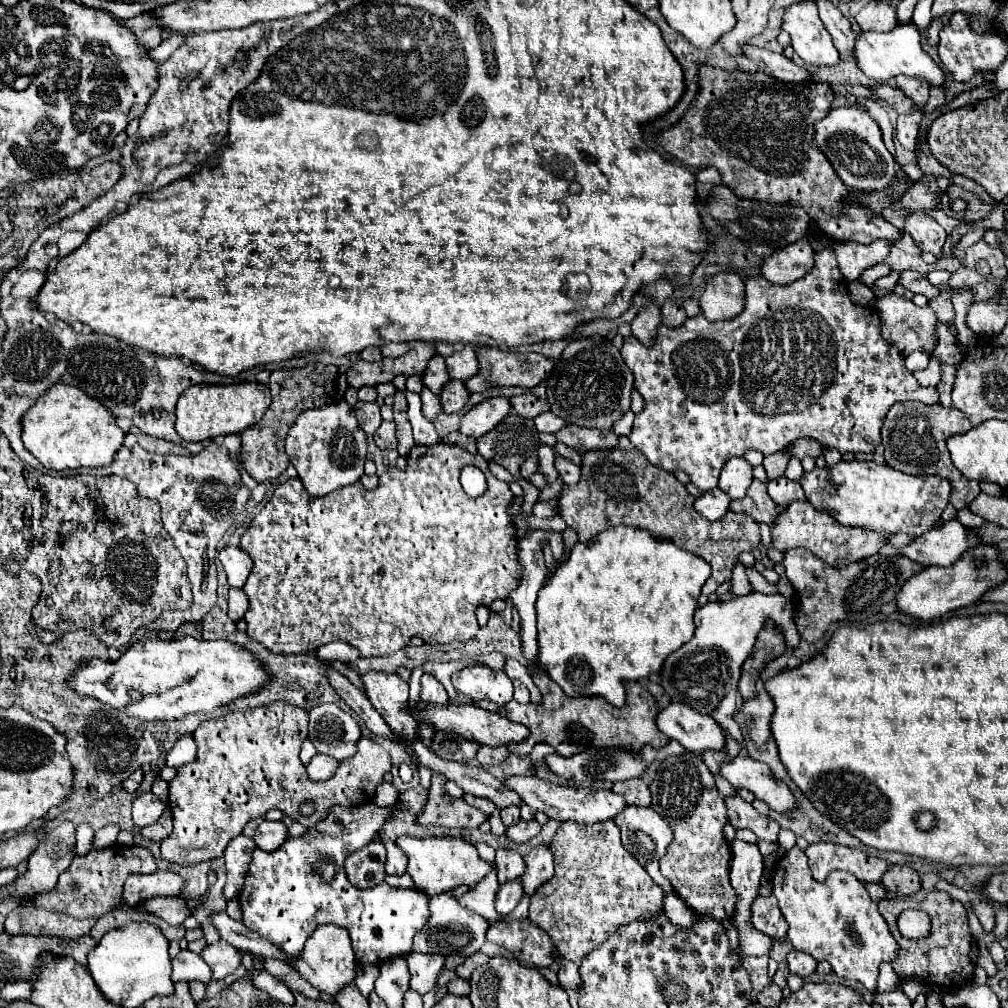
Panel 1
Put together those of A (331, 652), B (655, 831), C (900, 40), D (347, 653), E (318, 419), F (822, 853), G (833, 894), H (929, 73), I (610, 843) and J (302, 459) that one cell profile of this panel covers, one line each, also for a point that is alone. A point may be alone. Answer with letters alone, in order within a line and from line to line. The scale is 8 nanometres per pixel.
A D
B
C H
E J
F
G
I

